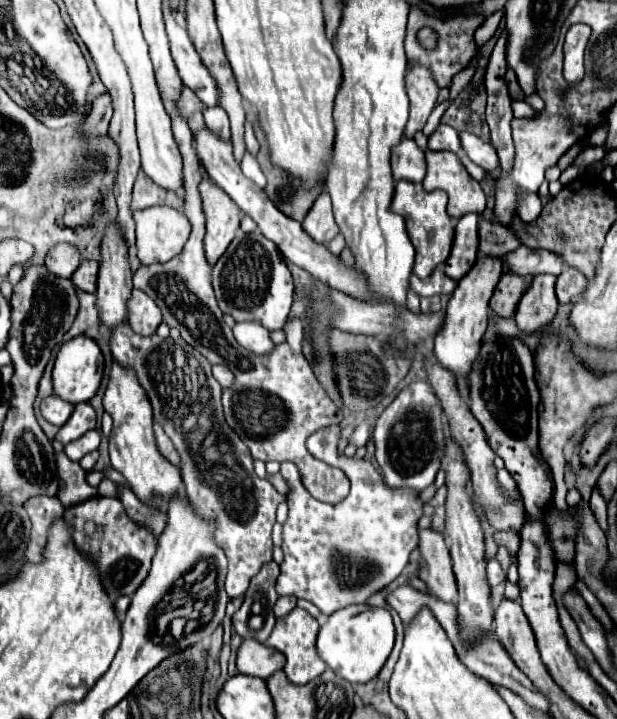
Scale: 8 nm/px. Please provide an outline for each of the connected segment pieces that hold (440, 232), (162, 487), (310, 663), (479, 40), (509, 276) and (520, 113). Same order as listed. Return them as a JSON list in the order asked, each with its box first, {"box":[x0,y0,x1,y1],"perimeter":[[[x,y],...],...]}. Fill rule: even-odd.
[{"box":[392,179,454,279],"perimeter":[[[406,179],[396,183],[392,209],[406,219],[406,231],[416,249],[414,273],[420,279],[426,279],[434,271],[434,267],[444,263],[450,255],[452,239],[454,239],[454,225],[452,225],[452,217],[446,213],[446,203],[448,203],[448,195],[444,191],[428,193],[422,189],[420,183],[410,183]]]},{"box":[104,363,184,511],"perimeter":[[[114,363],[110,383],[104,393],[104,409],[114,419],[114,427],[110,433],[112,467],[124,475],[124,479],[130,483],[130,489],[142,503],[148,503],[154,497],[162,497],[162,505],[158,509],[166,511],[168,501],[184,493],[184,483],[178,467],[168,463],[158,453],[152,433],[152,407],[146,399],[146,391],[142,391],[132,369],[124,369],[118,363]]]},{"box":[266,607,326,685],"perimeter":[[[296,607],[294,611],[290,611],[286,617],[276,619],[276,627],[270,635],[270,639],[266,639],[266,647],[278,649],[280,653],[284,653],[286,657],[286,665],[284,665],[284,673],[288,677],[288,681],[296,683],[296,685],[306,685],[308,681],[316,679],[318,675],[324,673],[326,663],[318,657],[316,653],[316,635],[318,635],[318,621],[304,609]]]},{"box":[474,9,505,46],"perimeter":[[[503,9],[486,18],[483,24],[476,30],[474,40],[478,46],[485,44],[491,37],[494,36],[505,10]]]},{"box":[490,273,532,319],"perimeter":[[[504,273],[496,285],[496,291],[490,299],[490,309],[502,317],[502,319],[510,319],[516,313],[516,305],[522,297],[524,291],[528,291],[532,283],[532,275],[516,275],[516,273]]]},{"box":[512,101,536,119],"perimeter":[[[514,101],[512,109],[514,109],[514,117],[522,117],[522,119],[536,117],[536,111],[526,101]]]}]

